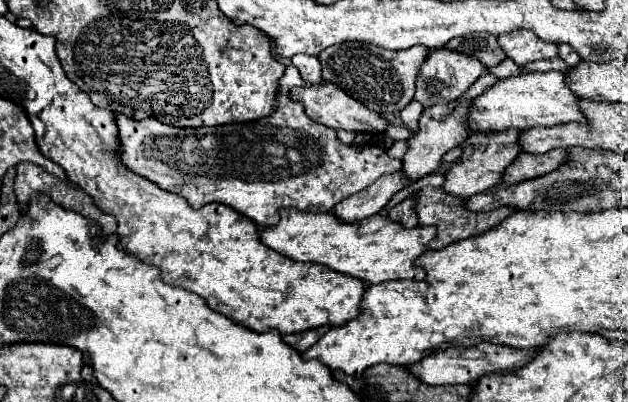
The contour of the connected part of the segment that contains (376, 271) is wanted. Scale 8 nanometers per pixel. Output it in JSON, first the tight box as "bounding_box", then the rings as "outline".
{"bounding_box":[262,209,436,283],"outline":[[[282,209],[280,223],[270,229],[262,229],[262,243],[280,255],[302,261],[320,263],[332,271],[362,279],[366,283],[384,283],[394,279],[424,281],[424,267],[416,265],[416,259],[426,253],[428,243],[436,237],[434,225],[418,225],[406,229],[402,223],[388,219],[384,213],[376,213],[362,223],[342,223],[332,213],[308,213],[300,209]]]}

